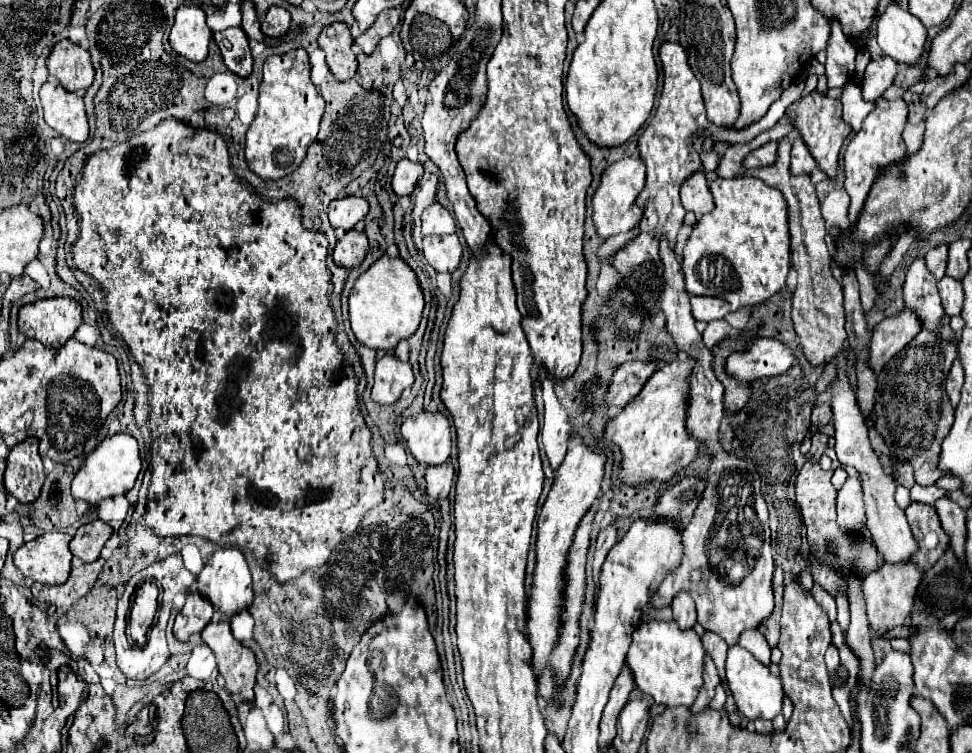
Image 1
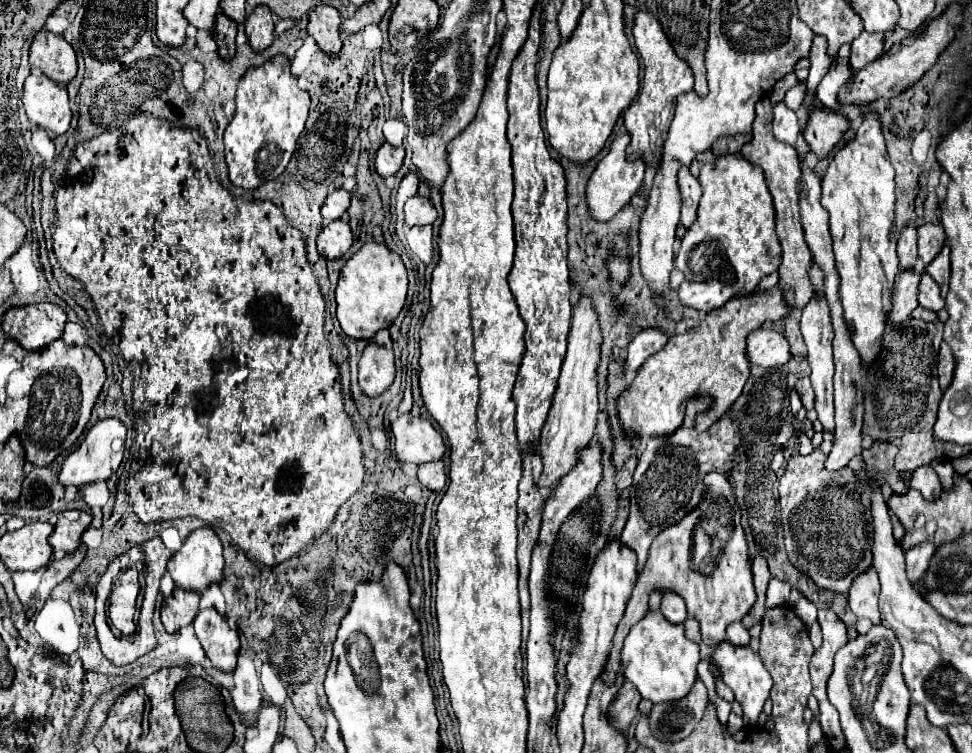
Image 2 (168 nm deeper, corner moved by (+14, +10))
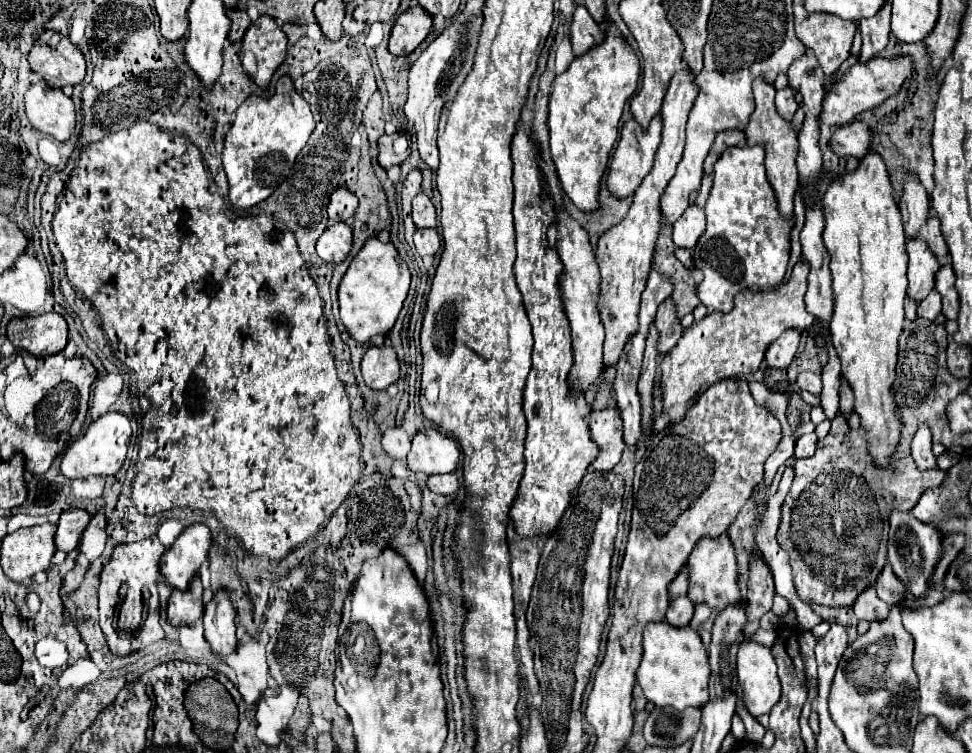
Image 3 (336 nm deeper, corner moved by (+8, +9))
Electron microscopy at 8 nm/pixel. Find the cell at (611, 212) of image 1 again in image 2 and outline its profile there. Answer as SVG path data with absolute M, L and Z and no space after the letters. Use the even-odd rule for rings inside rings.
M621 134L613 140L607 156L597 164L595 172L591 174L589 178L589 184L587 184L587 196L589 196L589 210L593 212L593 216L597 216L597 220L611 220L613 214L617 214L633 196L635 192L641 188L643 184L643 172L645 172L645 162L639 158L639 160L633 160L629 162L627 160L627 154L625 154L625 148L629 144L629 134Z

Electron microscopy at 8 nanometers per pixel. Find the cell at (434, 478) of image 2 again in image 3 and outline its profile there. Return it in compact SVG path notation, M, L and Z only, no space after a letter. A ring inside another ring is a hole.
M445 473L445 475L431 475L427 479L427 487L433 491L433 493L439 493L439 495L453 495L457 493L459 489L459 481L453 473Z

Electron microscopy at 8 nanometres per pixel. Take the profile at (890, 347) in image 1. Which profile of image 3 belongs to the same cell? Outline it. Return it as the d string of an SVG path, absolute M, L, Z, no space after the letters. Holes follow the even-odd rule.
M917 235L915 239L907 241L907 255L909 255L909 299L913 303L921 303L929 291L935 287L935 271L939 269L937 257L927 249L925 239Z

